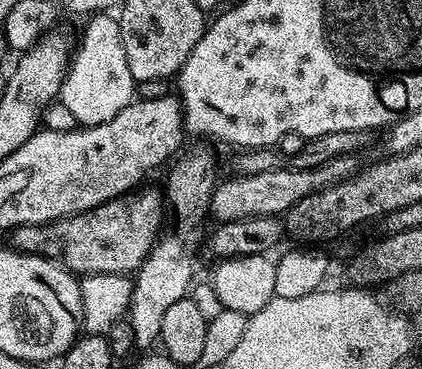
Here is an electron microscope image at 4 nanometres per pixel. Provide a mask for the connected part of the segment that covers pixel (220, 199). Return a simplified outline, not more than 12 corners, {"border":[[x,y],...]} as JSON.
{"border":[[354,155],[316,168],[235,174],[216,183],[219,222],[282,217],[350,177]]}

